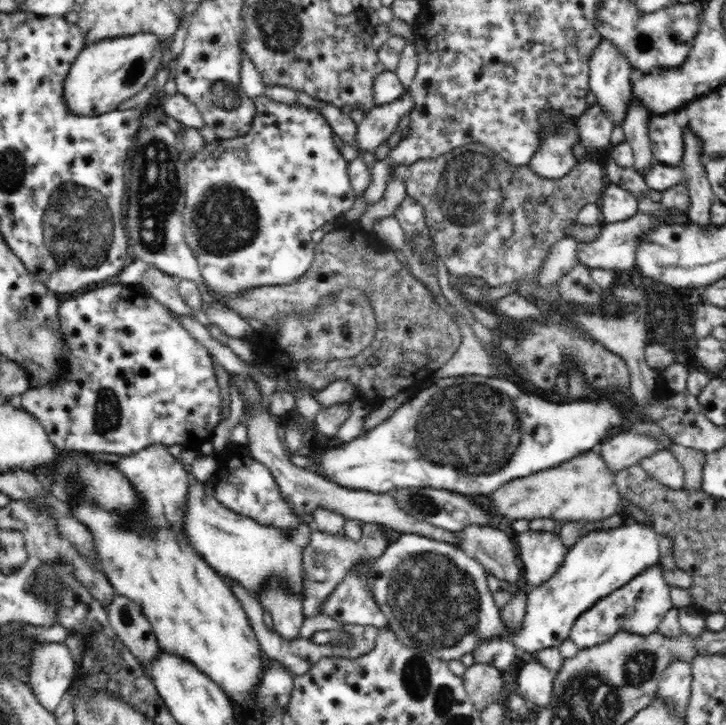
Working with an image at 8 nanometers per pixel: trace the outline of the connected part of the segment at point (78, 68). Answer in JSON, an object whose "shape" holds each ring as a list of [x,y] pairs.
{"shape":[[[136,34],[88,43],[64,80],[64,101],[70,112],[98,116],[132,98],[162,69],[162,47],[154,34]]]}

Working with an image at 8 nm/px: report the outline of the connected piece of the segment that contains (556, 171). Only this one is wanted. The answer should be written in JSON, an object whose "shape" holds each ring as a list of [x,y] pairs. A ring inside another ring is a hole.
{"shape":[[[550,108],[539,112],[539,123],[543,137],[530,159],[529,168],[549,179],[568,175],[578,163],[572,151],[580,141],[577,123]]]}

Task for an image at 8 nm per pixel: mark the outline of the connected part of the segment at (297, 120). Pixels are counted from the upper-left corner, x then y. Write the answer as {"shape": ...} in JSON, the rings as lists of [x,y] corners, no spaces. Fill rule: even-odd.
{"shape":[[[265,94],[258,96],[258,98],[252,98],[252,100],[256,104],[256,116],[253,118],[252,128],[244,136],[228,140],[216,138],[211,143],[205,143],[203,148],[194,153],[185,164],[187,185],[183,210],[184,238],[198,261],[200,274],[204,278],[204,284],[208,287],[210,296],[212,296],[212,302],[220,304],[220,308],[227,307],[224,302],[220,301],[224,296],[236,296],[236,294],[242,294],[250,288],[288,284],[299,279],[313,262],[316,243],[312,241],[312,232],[322,228],[326,222],[341,219],[344,212],[348,212],[354,206],[356,200],[356,193],[354,193],[354,189],[350,185],[350,177],[348,177],[348,160],[334,145],[332,126],[328,124],[322,114],[306,108],[302,104],[282,104],[270,100]]]}

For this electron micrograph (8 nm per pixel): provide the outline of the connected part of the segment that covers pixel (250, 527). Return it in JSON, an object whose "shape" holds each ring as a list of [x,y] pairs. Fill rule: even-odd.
{"shape":[[[191,476],[188,486],[187,514],[184,531],[190,545],[206,559],[208,565],[224,580],[232,579],[244,585],[257,599],[257,592],[270,579],[284,581],[292,593],[303,599],[302,551],[309,543],[312,524],[306,520],[296,530],[280,530],[266,524],[258,524],[224,507],[218,500],[204,493],[204,483]]]}

